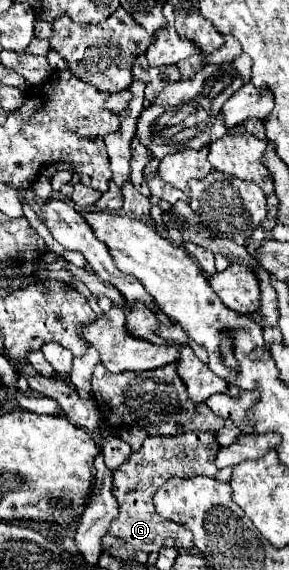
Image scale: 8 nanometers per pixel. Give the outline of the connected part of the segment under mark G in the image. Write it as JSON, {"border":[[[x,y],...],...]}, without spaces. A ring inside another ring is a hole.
{"border":[[[189,431],[175,437],[147,437],[143,447],[129,457],[129,463],[113,471],[113,495],[119,503],[119,517],[113,521],[107,541],[103,547],[127,549],[127,551],[159,551],[163,547],[173,547],[177,551],[189,551],[193,543],[192,533],[183,525],[166,521],[157,515],[153,505],[155,491],[173,477],[193,477],[207,475],[215,477],[219,471],[215,467],[215,457],[221,451],[213,431]]]}

